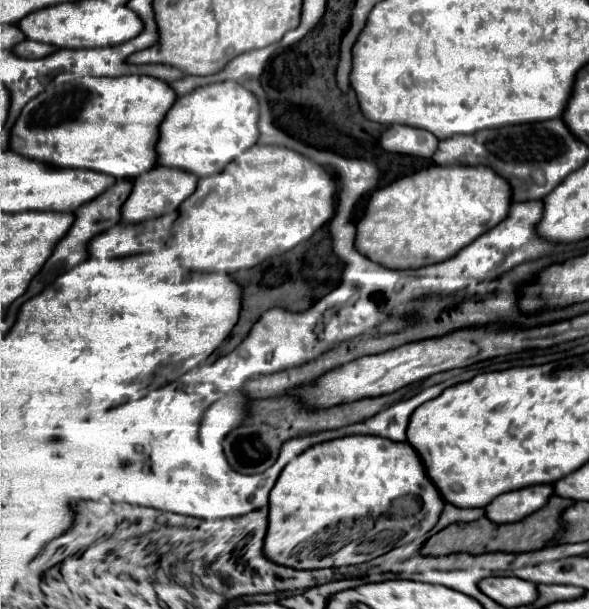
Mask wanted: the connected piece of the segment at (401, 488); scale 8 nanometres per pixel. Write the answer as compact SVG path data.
M377 436L329 440L311 446L281 470L269 494L269 524L263 552L275 564L295 570L363 564L427 534L437 524L443 506L445 502L441 502L437 488L423 474L417 452L407 442L399 444Z

